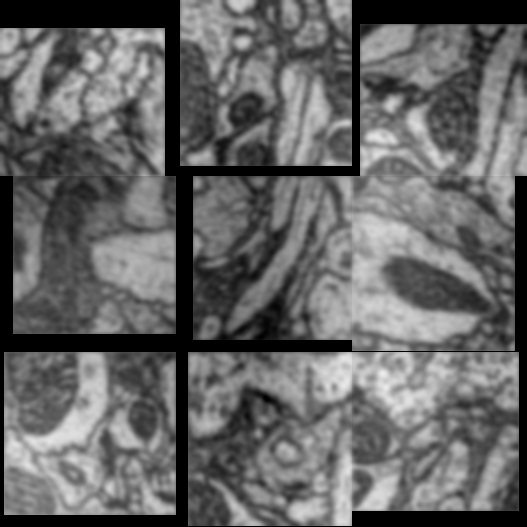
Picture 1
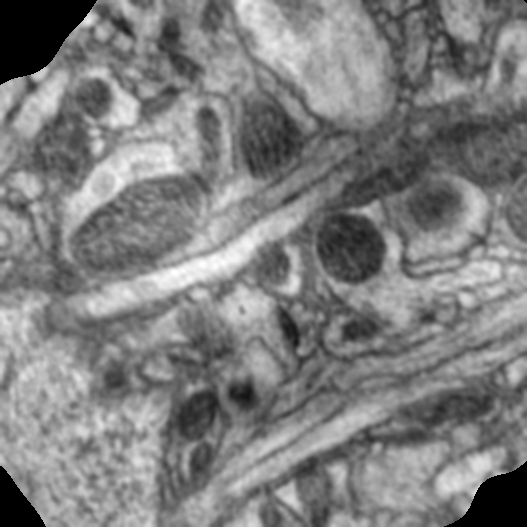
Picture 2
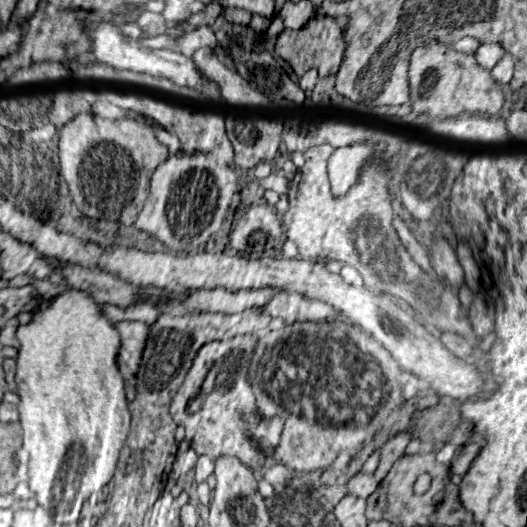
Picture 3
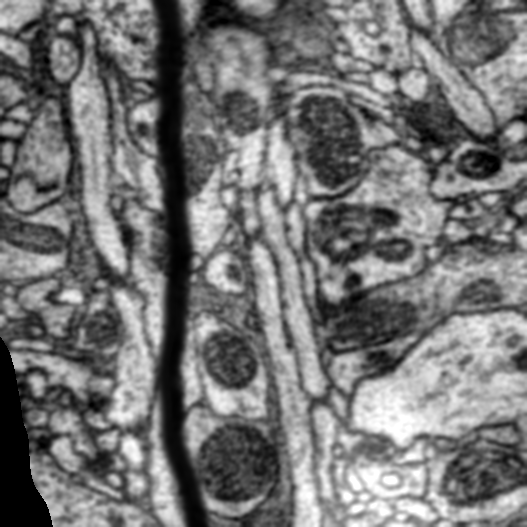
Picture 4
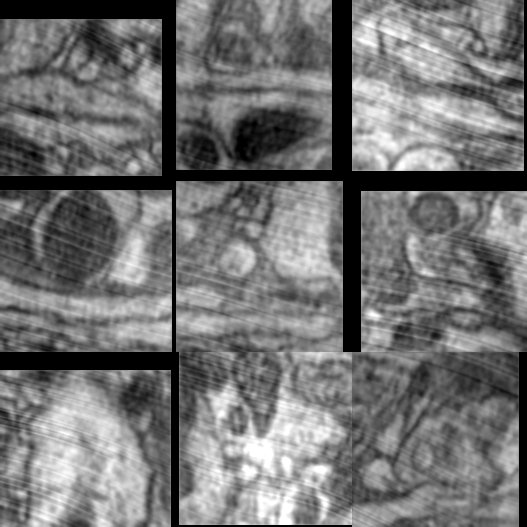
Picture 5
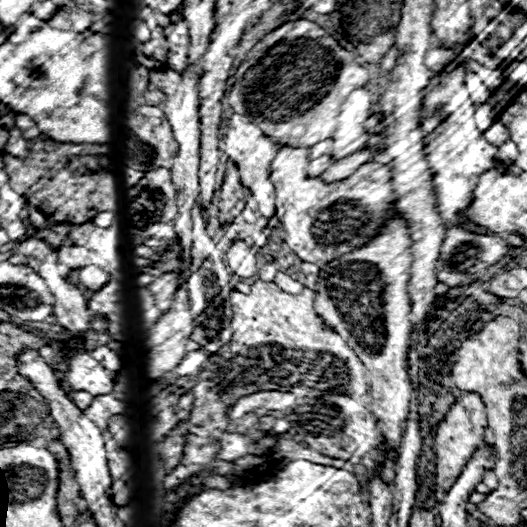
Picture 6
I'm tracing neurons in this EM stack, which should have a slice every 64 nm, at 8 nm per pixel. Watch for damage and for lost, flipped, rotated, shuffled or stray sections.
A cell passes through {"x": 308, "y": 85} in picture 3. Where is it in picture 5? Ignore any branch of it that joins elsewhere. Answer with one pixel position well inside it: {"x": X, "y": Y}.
{"x": 268, "y": 0}

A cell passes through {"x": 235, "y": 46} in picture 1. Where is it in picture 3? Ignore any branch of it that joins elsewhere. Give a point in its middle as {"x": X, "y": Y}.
{"x": 506, "y": 68}

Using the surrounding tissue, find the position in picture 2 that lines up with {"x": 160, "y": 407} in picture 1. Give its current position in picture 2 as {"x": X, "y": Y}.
{"x": 76, "y": 91}

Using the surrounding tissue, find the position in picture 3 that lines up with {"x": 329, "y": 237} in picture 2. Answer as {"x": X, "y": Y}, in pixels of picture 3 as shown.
{"x": 196, "y": 226}

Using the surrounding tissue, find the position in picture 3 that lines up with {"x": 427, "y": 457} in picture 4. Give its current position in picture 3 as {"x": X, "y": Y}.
{"x": 5, "y": 348}

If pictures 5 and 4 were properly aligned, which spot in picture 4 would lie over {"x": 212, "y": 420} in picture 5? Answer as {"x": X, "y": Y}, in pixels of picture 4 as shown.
{"x": 400, "y": 274}

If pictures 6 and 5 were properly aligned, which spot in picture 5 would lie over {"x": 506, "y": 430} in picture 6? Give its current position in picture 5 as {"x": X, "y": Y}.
{"x": 416, "y": 8}

